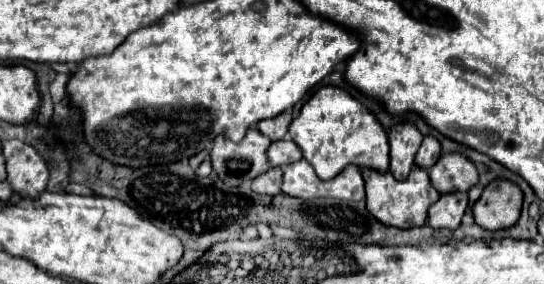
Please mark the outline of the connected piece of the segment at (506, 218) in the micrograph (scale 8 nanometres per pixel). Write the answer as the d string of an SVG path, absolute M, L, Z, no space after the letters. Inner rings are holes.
M493 181L473 205L475 223L487 231L513 227L521 215L523 193L515 183Z

